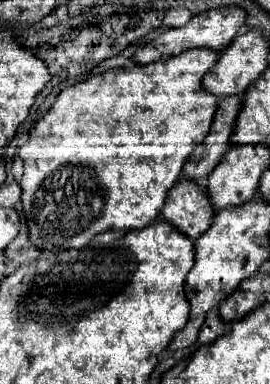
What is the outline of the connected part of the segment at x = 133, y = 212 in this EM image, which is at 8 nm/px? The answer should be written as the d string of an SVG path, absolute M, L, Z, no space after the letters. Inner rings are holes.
M191 49L191 51L183 51L177 57L171 57L167 61L157 61L157 63L149 63L149 65L131 65L127 69L111 69L103 75L95 75L85 81L79 81L79 83L63 89L57 95L55 105L35 123L35 127L31 129L29 141L23 147L19 147L19 151L17 151L17 157L23 161L23 177L19 181L21 201L23 201L23 217L29 227L29 241L33 247L37 247L41 251L53 251L53 253L65 251L65 249L83 249L91 243L91 239L95 235L99 235L107 229L113 229L113 231L115 229L143 229L159 219L159 211L167 199L169 189L179 179L185 159L207 137L207 131L209 131L209 125L213 119L211 115L217 109L217 97L211 95L209 91L203 91L201 79L215 65L217 57L219 55L209 49L205 49L205 51Z

